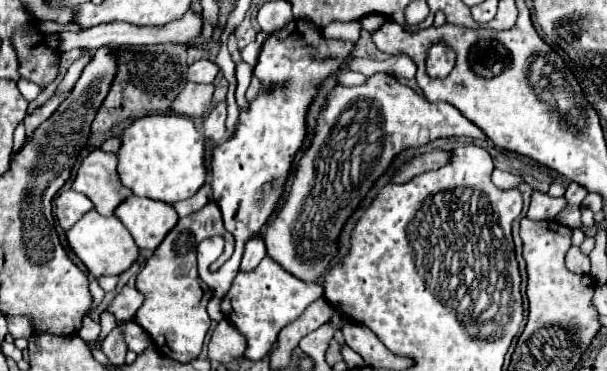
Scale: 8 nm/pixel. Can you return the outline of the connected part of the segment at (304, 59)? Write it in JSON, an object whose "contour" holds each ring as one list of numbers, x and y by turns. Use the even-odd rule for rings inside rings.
{"contour":[[292,19,262,43,258,65,254,67,262,91,248,103,248,109,240,111,236,131,228,141,222,141,212,149,210,187,214,203,222,211,224,227,236,239,234,255,214,273,210,271,210,265,222,255,222,237,212,237,198,245,200,279,216,297,222,299,228,293,232,279,238,273,246,241,262,231,284,193,286,181,292,173,292,161,306,139,306,115,310,103,318,95,318,87,348,61,352,51,352,43,322,37,320,27,306,19]]}

